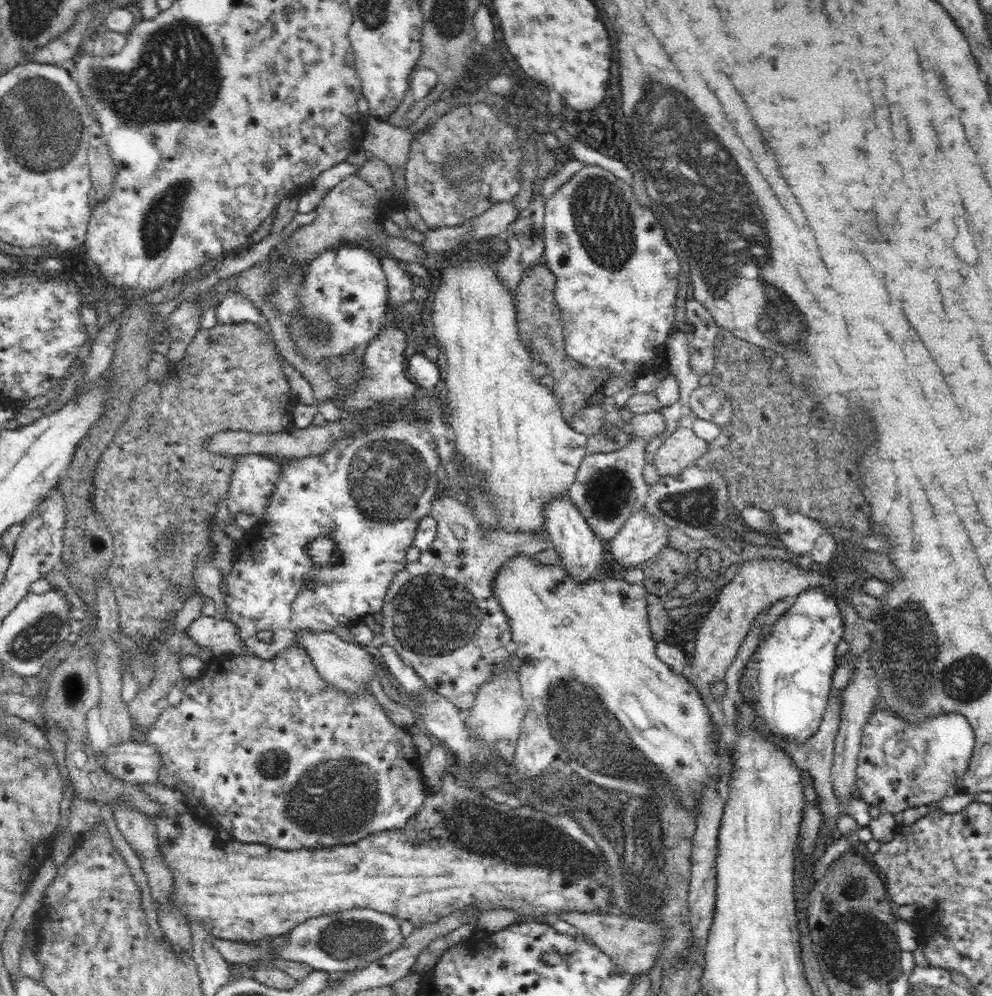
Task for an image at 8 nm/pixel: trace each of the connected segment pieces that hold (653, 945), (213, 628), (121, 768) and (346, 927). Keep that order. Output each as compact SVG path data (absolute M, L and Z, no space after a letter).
M560 912L558 914L560 920L570 922L572 926L576 926L580 930L582 936L586 936L590 942L594 942L604 954L610 956L612 964L616 966L616 970L628 978L638 976L642 972L650 972L656 964L656 956L658 952L662 952L664 946L664 938L666 938L666 930L660 924L652 924L652 922L644 922L644 920L636 920L632 916L620 914L584 914L584 912Z
M216 614L214 618L210 616L198 616L190 628L186 630L190 640L194 640L200 646L208 646L216 658L220 656L228 656L228 658L236 658L236 656L248 656L242 638L238 634L238 626L232 624L230 620L220 618L220 614Z
M140 744L142 750L122 750L122 746L114 746L108 750L108 760L104 762L106 770L116 778L132 784L150 784L164 786L160 782L162 756L156 752L152 744Z
M352 908L330 916L318 916L310 918L296 926L288 934L286 944L280 948L272 948L268 944L246 944L246 942L234 942L234 940L220 940L216 938L216 950L226 958L228 964L256 964L256 962L268 962L268 960L292 960L300 964L308 964L314 970L322 970L328 974L336 972L354 972L358 968L364 968L382 956L392 954L398 946L402 946L402 928L400 918L392 914L384 914L370 908Z

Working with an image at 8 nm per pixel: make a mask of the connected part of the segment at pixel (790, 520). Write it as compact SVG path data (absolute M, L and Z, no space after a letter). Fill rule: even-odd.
M786 506L774 508L772 514L776 514L780 532L780 550L790 558L810 552L816 546L816 540L826 532L824 524L818 522L814 516L790 512Z

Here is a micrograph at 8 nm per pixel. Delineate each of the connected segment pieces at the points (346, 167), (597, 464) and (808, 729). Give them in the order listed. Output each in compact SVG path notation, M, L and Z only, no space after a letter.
M340 162L328 170L324 170L316 180L314 186L308 188L302 196L300 196L300 208L298 214L310 214L316 212L316 208L322 204L322 200L326 198L326 194L338 186L342 180L346 180L350 174L354 174L358 170L354 170L348 162Z
M656 436L632 438L630 444L626 444L622 450L610 454L586 454L582 466L578 468L576 480L568 490L568 494L572 496L570 500L578 506L578 510L590 524L592 532L600 536L600 540L606 544L620 532L620 528L626 524L632 512L646 506L650 488L646 486L644 480L644 468L646 468L644 456L646 456L646 446L654 438Z
M816 586L804 590L796 604L774 622L774 630L768 636L766 642L762 642L754 656L750 658L742 680L740 680L740 694L742 700L748 698L754 702L756 712L760 718L770 726L774 736L782 736L784 740L794 740L794 742L806 742L812 738L824 718L828 698L830 698L830 688L832 688L832 678L836 672L836 646L844 638L844 618L838 608L836 600L836 590Z

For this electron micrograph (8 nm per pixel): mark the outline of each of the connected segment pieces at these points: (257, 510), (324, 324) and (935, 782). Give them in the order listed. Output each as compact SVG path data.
M264 454L238 456L236 468L234 468L234 474L232 474L232 480L230 480L232 484L230 484L226 506L236 516L238 514L250 514L250 516L256 516L258 522L262 522L264 510L270 506L270 498L276 494L276 488L278 488L280 480L282 480L282 466L280 466L280 462L268 460Z
M342 246L322 252L312 260L306 284L300 292L300 310L284 320L302 356L312 362L322 362L322 358L340 356L352 348L366 352L390 312L388 298L388 280L382 270L382 260L366 248Z
M878 704L872 712L858 754L856 788L860 800L876 806L880 814L900 814L908 808L938 804L944 796L956 794L976 748L976 736L960 712L946 712L924 722L908 722L890 712L888 704Z

